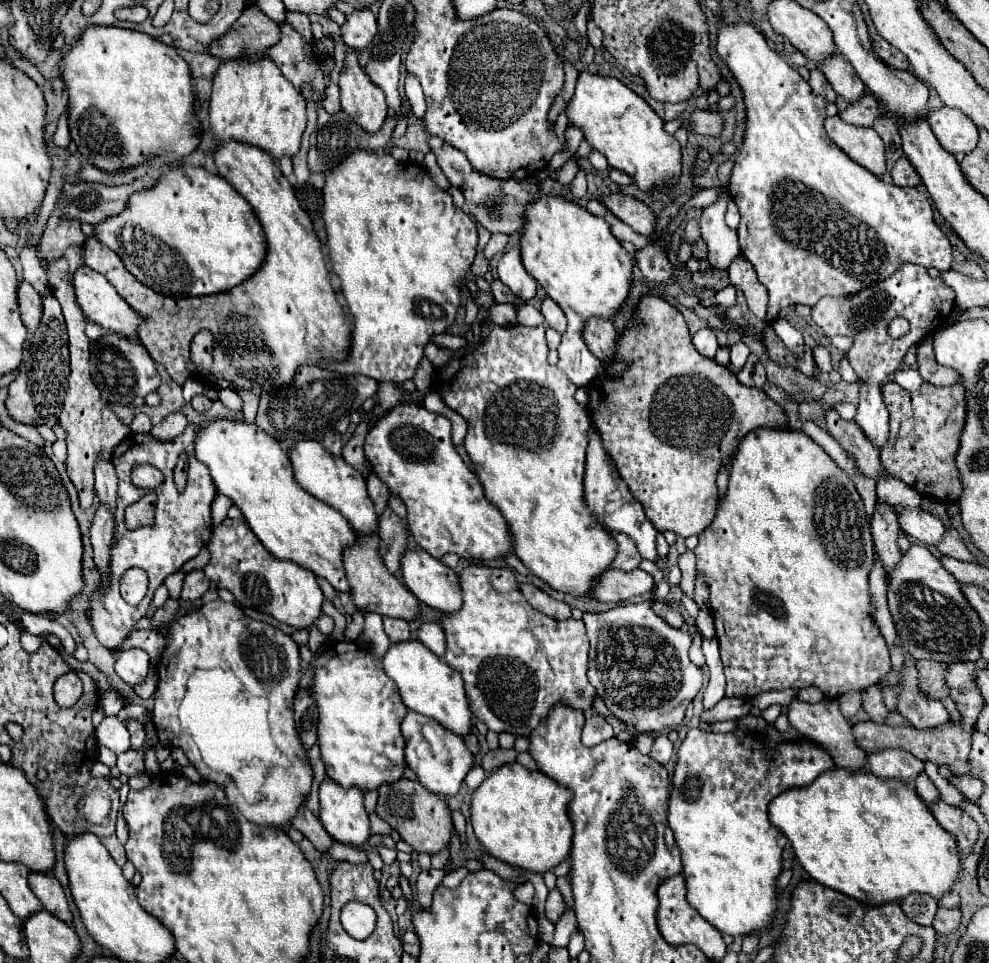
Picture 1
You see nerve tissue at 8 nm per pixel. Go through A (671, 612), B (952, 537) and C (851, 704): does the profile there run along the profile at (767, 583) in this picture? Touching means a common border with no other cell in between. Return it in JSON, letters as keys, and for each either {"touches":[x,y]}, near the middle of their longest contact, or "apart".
{"A":"apart","B":"apart","C":{"touches":[850,690]}}

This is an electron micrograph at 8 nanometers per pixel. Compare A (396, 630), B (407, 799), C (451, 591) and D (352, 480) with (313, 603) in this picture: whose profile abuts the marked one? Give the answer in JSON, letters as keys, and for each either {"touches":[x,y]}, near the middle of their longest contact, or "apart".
{"A":"apart","B":"apart","C":"apart","D":"apart"}

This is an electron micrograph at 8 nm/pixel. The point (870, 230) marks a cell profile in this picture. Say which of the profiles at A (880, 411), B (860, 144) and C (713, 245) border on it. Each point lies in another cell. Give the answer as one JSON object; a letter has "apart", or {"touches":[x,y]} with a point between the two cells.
{"A":{"touches":[872,283]},"B":{"touches":[846,153]},"C":{"touches":[737,242]}}

